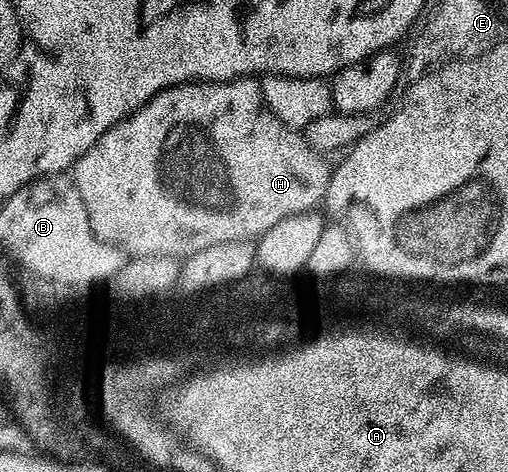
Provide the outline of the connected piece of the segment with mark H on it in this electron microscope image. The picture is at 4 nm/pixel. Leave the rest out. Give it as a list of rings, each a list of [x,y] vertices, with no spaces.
[[[254,77],[241,79],[229,79],[223,83],[207,83],[195,81],[182,83],[179,87],[169,87],[154,95],[142,106],[139,111],[133,111],[127,119],[122,119],[116,126],[110,127],[74,163],[72,178],[74,187],[80,193],[84,201],[84,209],[88,209],[88,221],[92,225],[94,234],[105,243],[113,243],[122,248],[123,252],[133,253],[135,256],[144,255],[168,255],[181,256],[181,251],[193,253],[199,247],[216,245],[217,243],[240,243],[254,241],[261,237],[265,231],[272,229],[280,221],[284,221],[293,215],[305,215],[313,212],[319,202],[325,200],[326,192],[330,190],[332,167],[325,163],[323,156],[308,145],[308,141],[295,128],[284,125],[268,109],[268,105],[262,96],[259,80]]]

